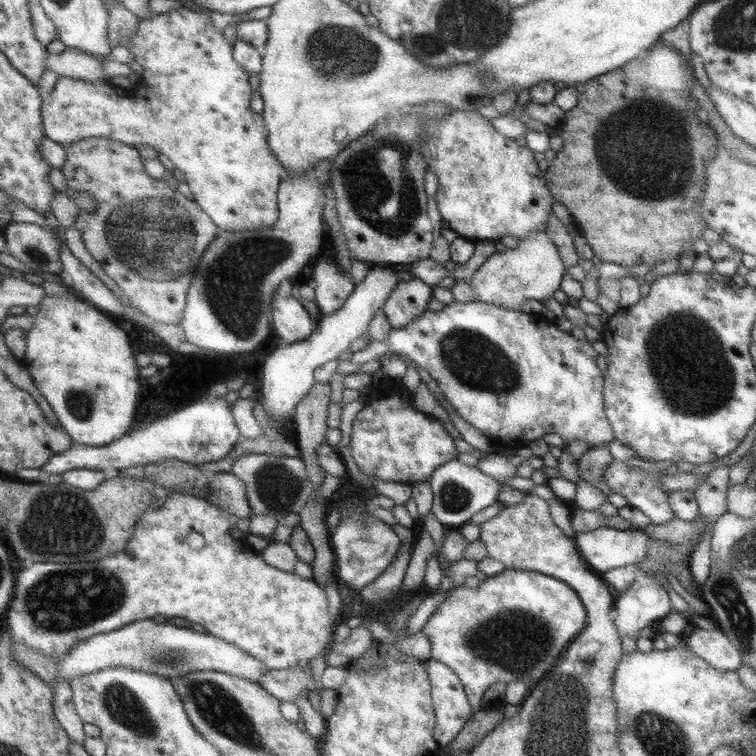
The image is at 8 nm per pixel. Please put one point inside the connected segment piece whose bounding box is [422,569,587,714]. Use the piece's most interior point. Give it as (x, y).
(515, 625)

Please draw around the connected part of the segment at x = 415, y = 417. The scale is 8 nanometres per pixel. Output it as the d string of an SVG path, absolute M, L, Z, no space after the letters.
M373 384L370 401L366 401L352 426L350 448L358 468L371 479L408 483L428 481L441 464L456 458L459 452L438 418L412 407L414 392L385 392Z

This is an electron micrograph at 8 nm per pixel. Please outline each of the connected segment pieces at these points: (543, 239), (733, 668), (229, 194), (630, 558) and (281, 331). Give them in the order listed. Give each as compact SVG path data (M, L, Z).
M548 228L540 233L527 234L526 238L518 238L519 245L514 249L505 248L503 252L489 256L473 278L468 280L476 301L520 311L527 300L544 302L552 299L556 290L560 289L568 269L559 255L557 245L547 233Z
M694 626L686 645L696 656L722 672L736 672L742 666L742 656L738 647L719 630L701 630Z
M184 6L166 13L153 14L144 20L140 20L139 30L136 31L128 48L134 53L136 62L144 68L144 72L141 75L142 84L146 88L144 96L142 98L127 95L126 97L119 96L116 93L114 85L109 81L97 80L96 82L86 82L80 79L60 77L52 92L41 93L41 115L43 125L45 126L45 136L64 147L78 143L78 141L84 138L96 137L114 139L114 141L122 142L124 145L130 147L149 145L157 153L168 156L175 168L186 175L186 183L194 195L194 201L196 201L196 204L200 206L200 209L205 214L211 217L211 220L218 226L219 230L244 232L248 230L260 230L274 225L278 221L279 216L277 195L280 182L282 182L285 176L284 165L280 164L280 160L276 160L276 156L270 152L267 139L269 130L265 128L263 116L250 108L250 99L253 92L248 81L250 80L250 74L234 60L233 47L224 39L224 35L222 34L214 28L210 15L192 11Z
M608 526L575 536L583 559L600 575L613 568L638 565L646 556L649 539L640 528L621 530Z
M276 291L274 297L271 298L270 305L272 309L271 320L276 328L278 340L293 343L311 335L317 322L312 320L295 294L284 297Z

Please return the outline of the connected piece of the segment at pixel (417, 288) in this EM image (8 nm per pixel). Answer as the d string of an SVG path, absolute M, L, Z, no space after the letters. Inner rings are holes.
M415 276L411 280L398 283L382 308L390 326L402 328L416 322L429 309L433 288L434 286L424 284Z

